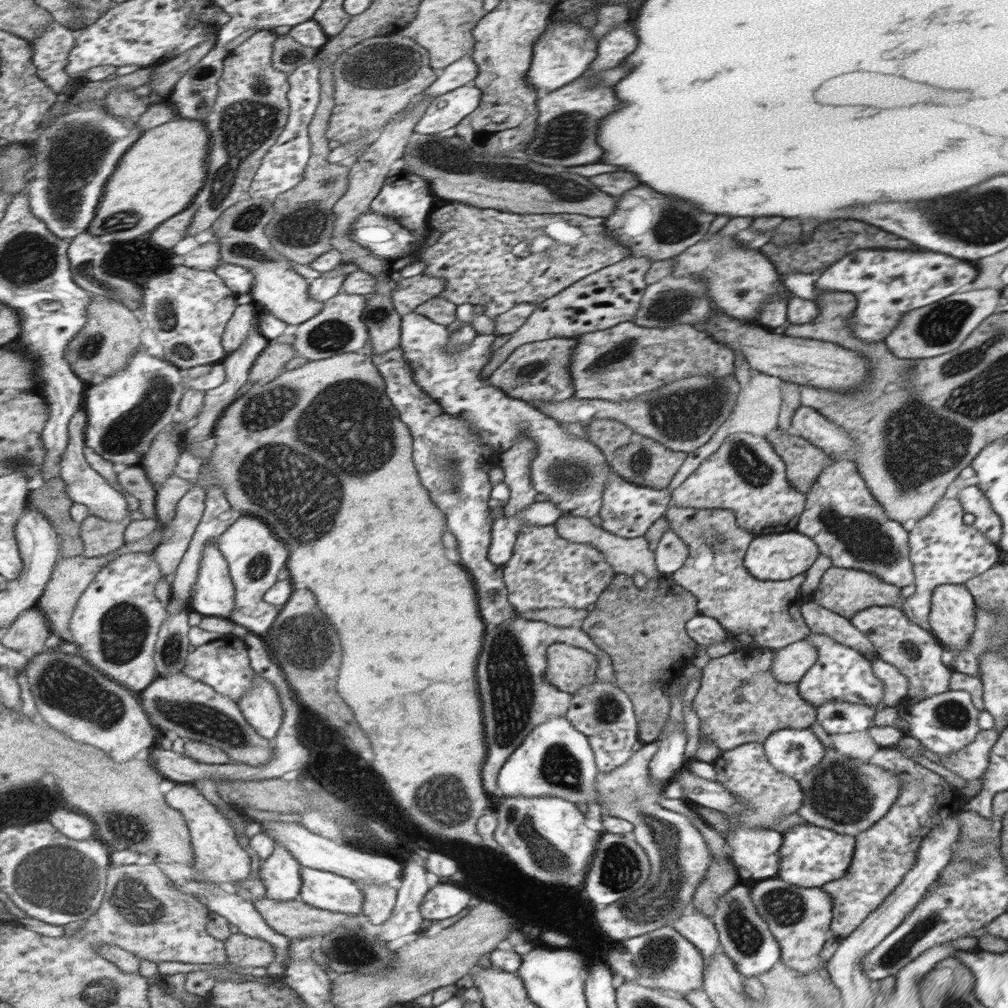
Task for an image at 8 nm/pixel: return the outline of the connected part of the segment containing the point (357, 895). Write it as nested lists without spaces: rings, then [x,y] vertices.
[[[306,867],[302,900],[316,908],[358,914],[363,912],[364,891],[358,882],[332,872]]]

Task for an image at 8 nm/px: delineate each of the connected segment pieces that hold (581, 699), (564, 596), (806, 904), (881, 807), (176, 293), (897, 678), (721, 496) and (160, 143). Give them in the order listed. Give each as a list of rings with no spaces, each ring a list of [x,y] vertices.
[[[594,680],[592,684],[584,684],[576,690],[572,696],[571,708],[566,712],[566,718],[588,736],[590,745],[595,751],[595,760],[599,772],[610,772],[628,762],[628,758],[634,754],[634,744],[638,742],[639,732],[633,702],[622,692],[617,682],[612,685]]]
[[[554,524],[524,528],[524,532],[520,532],[515,555],[502,566],[508,600],[516,613],[542,608],[586,609],[598,602],[614,580],[614,568],[604,552],[590,543],[567,541],[556,532]]]
[[[774,877],[763,879],[750,889],[750,898],[761,920],[768,923],[770,933],[781,951],[781,960],[802,976],[818,972],[825,966],[820,957],[823,946],[831,936],[834,901],[822,887],[800,888]]]
[[[834,747],[826,749],[822,763],[804,774],[799,784],[805,799],[797,814],[806,823],[855,838],[891,811],[902,790],[898,773],[861,759],[845,757]]]
[[[180,265],[164,274],[161,283],[154,278],[145,285],[144,321],[165,349],[166,360],[180,368],[215,365],[229,353],[224,348],[226,328],[236,312],[239,294],[214,270],[198,270]]]
[[[878,658],[872,661],[876,677],[884,681],[884,705],[894,707],[908,694],[908,677],[898,668]]]
[[[750,433],[729,434],[718,450],[708,456],[680,486],[671,492],[671,500],[676,507],[698,509],[732,509],[736,524],[755,534],[755,536],[792,532],[799,524],[800,515],[806,510],[806,496],[790,482],[786,462],[779,456],[768,438]]]
[[[178,118],[169,124],[146,131],[144,136],[128,151],[128,156],[124,156],[124,160],[120,162],[120,168],[116,170],[116,176],[112,176],[112,180],[108,182],[103,202],[99,206],[100,216],[96,216],[89,231],[94,236],[102,237],[102,242],[106,244],[116,242],[116,240],[130,242],[130,240],[140,238],[142,234],[154,232],[160,224],[187,211],[206,184],[208,170],[210,170],[208,168],[210,144],[212,144],[212,136],[204,121],[200,120],[190,121]]]

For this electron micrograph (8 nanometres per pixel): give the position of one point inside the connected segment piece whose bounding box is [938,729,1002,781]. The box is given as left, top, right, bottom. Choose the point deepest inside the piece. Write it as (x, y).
(970, 762)

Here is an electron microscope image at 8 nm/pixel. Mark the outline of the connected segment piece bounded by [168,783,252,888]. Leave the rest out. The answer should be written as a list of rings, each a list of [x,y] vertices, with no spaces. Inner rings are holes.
[[[179,783],[168,793],[168,803],[173,808],[180,810],[187,818],[191,826],[191,834],[196,851],[197,864],[194,871],[202,875],[206,883],[220,884],[233,888],[242,880],[246,880],[252,874],[252,858],[245,848],[242,848],[241,840],[236,836],[236,828],[224,812],[214,806],[200,791],[200,785],[193,783]]]

